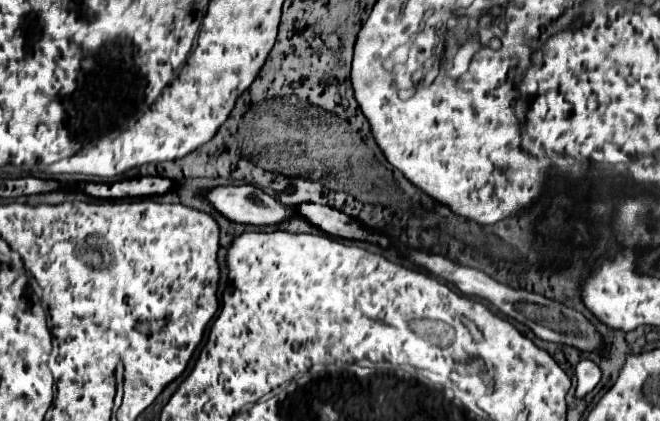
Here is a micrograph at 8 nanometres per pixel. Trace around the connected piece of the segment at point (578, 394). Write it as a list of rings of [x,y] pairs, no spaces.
[[[581,360],[575,366],[575,376],[577,376],[577,388],[575,388],[575,398],[583,398],[589,394],[601,380],[601,370],[595,362],[591,360]]]

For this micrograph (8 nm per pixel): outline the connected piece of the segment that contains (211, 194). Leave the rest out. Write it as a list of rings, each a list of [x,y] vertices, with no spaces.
[[[219,186],[203,192],[203,198],[225,218],[239,224],[269,226],[295,216],[291,206],[283,206],[257,186]]]

